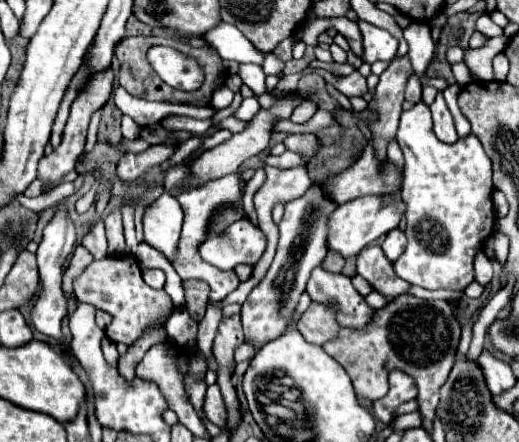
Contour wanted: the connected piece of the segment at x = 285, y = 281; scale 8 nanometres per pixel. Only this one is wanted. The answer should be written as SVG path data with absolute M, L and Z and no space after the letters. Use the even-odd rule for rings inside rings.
M310 188L304 196L292 200L286 204L284 218L278 224L280 230L280 242L274 256L272 266L268 268L262 282L248 294L246 302L242 304L240 318L244 328L246 342L258 350L266 342L276 340L290 328L290 318L296 312L300 294L306 288L306 280L310 272L322 264L328 248L326 248L326 218L336 208L318 188Z

